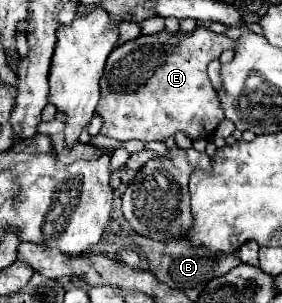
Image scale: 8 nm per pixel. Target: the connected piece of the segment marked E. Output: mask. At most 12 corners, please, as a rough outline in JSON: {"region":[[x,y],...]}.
{"region":[[192,33],[118,45],[100,79],[102,135],[210,139],[206,75],[238,41]]}

